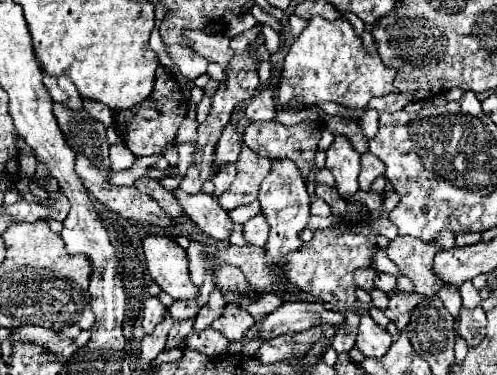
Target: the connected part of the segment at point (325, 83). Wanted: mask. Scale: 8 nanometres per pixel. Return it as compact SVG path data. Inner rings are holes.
M313 16L307 28L289 48L277 94L279 102L285 108L293 98L305 104L329 100L345 108L365 108L371 98L397 92L393 80L395 70L389 70L381 62L379 54L369 54L363 48L363 42L353 32L349 20L339 18L335 22L329 22L321 16Z

